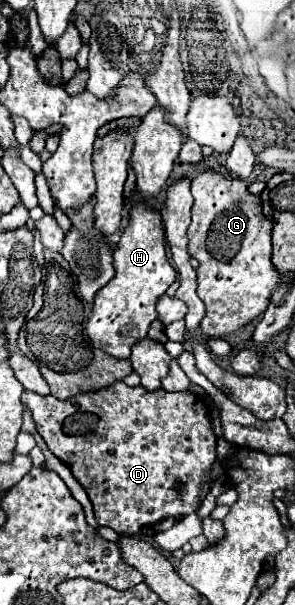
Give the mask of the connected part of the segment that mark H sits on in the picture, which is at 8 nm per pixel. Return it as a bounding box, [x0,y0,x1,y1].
[86,204,176,358]

